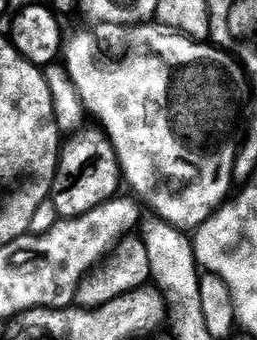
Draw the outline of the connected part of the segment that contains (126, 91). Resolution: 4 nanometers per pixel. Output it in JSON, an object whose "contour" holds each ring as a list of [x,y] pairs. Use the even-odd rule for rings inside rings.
{"contour":[[[104,22],[99,23],[94,29],[96,29],[95,32],[80,30],[74,33],[69,40],[67,37],[62,48],[63,65],[78,90],[82,105],[89,115],[90,113],[94,114],[102,122],[103,133],[109,139],[117,154],[123,181],[128,186],[130,184],[131,188],[135,190],[133,193],[147,207],[150,205],[159,219],[169,222],[177,230],[193,232],[203,222],[207,222],[218,211],[219,206],[231,197],[232,187],[226,182],[224,174],[222,174],[222,180],[218,180],[218,182],[214,182],[212,176],[210,176],[210,180],[206,180],[208,176],[204,176],[204,184],[202,184],[202,180],[198,180],[198,172],[206,170],[210,174],[210,166],[206,164],[206,160],[194,162],[194,160],[190,160],[190,156],[182,156],[188,150],[194,150],[194,148],[192,146],[190,148],[188,146],[178,148],[177,139],[172,134],[168,136],[168,122],[164,122],[164,124],[160,122],[160,112],[164,110],[164,102],[166,102],[168,76],[170,76],[170,70],[174,66],[180,66],[180,64],[192,62],[192,60],[198,61],[202,68],[208,68],[208,72],[222,74],[222,70],[218,68],[218,62],[228,66],[235,57],[233,54],[227,54],[224,50],[219,50],[213,44],[203,44],[193,38],[185,37],[183,34],[168,31],[156,22],[138,23],[136,25],[118,25]],[[134,54],[160,54],[160,56],[158,58],[140,58],[140,56],[134,58]],[[180,166],[184,170],[190,170],[188,176],[182,176],[182,180],[178,178]]]}

